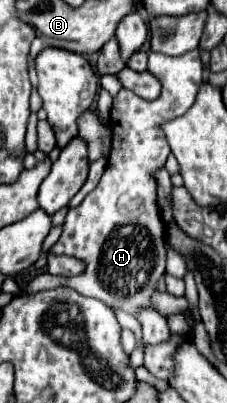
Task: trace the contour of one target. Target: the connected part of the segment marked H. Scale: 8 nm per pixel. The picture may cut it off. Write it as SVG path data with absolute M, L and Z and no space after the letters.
M196 49L180 57L150 53L148 71L160 81L160 95L154 101L146 101L132 91L118 91L110 111L112 149L106 171L102 173L96 189L90 191L76 209L68 211L62 235L50 249L54 255L72 255L82 259L86 263L86 273L78 277L38 274L26 287L26 293L68 285L86 297L104 301L110 309L124 309L130 315L136 315L144 329L144 343L156 345L168 341L172 333L166 319L154 309L138 311L138 305L148 305L150 295L156 291L156 285L166 271L164 223L156 205L156 179L152 173L162 169L170 155L168 141L164 139L160 125L192 107L198 87L202 85L202 69Z

